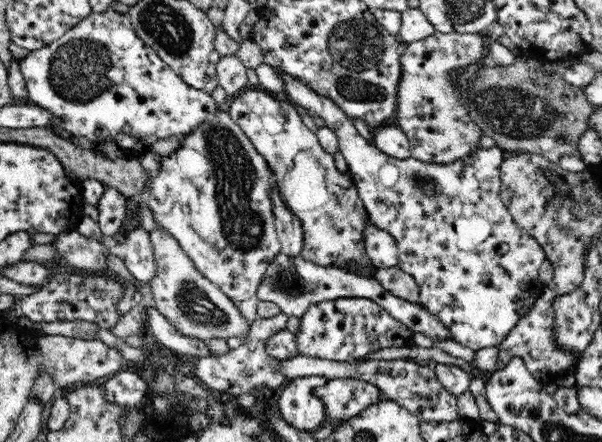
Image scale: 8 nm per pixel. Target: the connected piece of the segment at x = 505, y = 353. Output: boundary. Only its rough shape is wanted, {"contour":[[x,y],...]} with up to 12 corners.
{"contour":[[549,286],[497,344],[497,369],[518,357],[540,383],[575,376],[582,358],[556,343]]}

